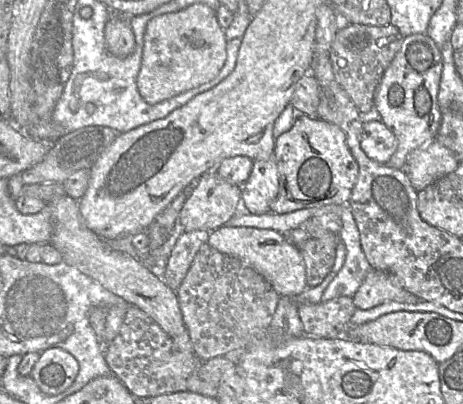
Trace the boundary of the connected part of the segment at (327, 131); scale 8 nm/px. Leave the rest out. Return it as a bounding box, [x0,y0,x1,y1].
[270,113,359,214]

